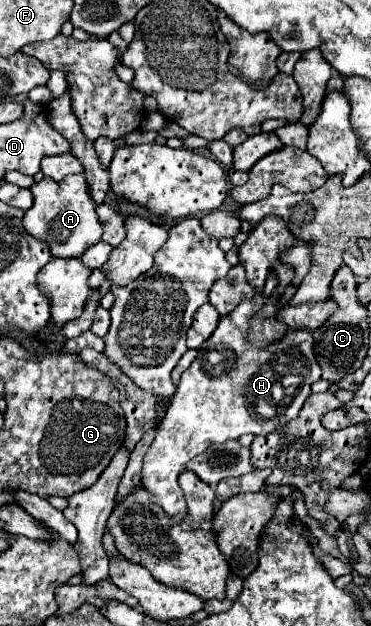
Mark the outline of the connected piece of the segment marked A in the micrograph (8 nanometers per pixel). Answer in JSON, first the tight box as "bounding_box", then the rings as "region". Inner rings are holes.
{"bounding_box":[24,174,102,258],"region":[[[70,174],[62,182],[52,178],[44,178],[32,184],[34,204],[24,214],[24,228],[38,240],[50,244],[52,256],[58,258],[72,258],[82,256],[86,246],[98,242],[102,238],[102,222],[96,214],[96,202],[92,200],[90,186],[84,174]]]}

